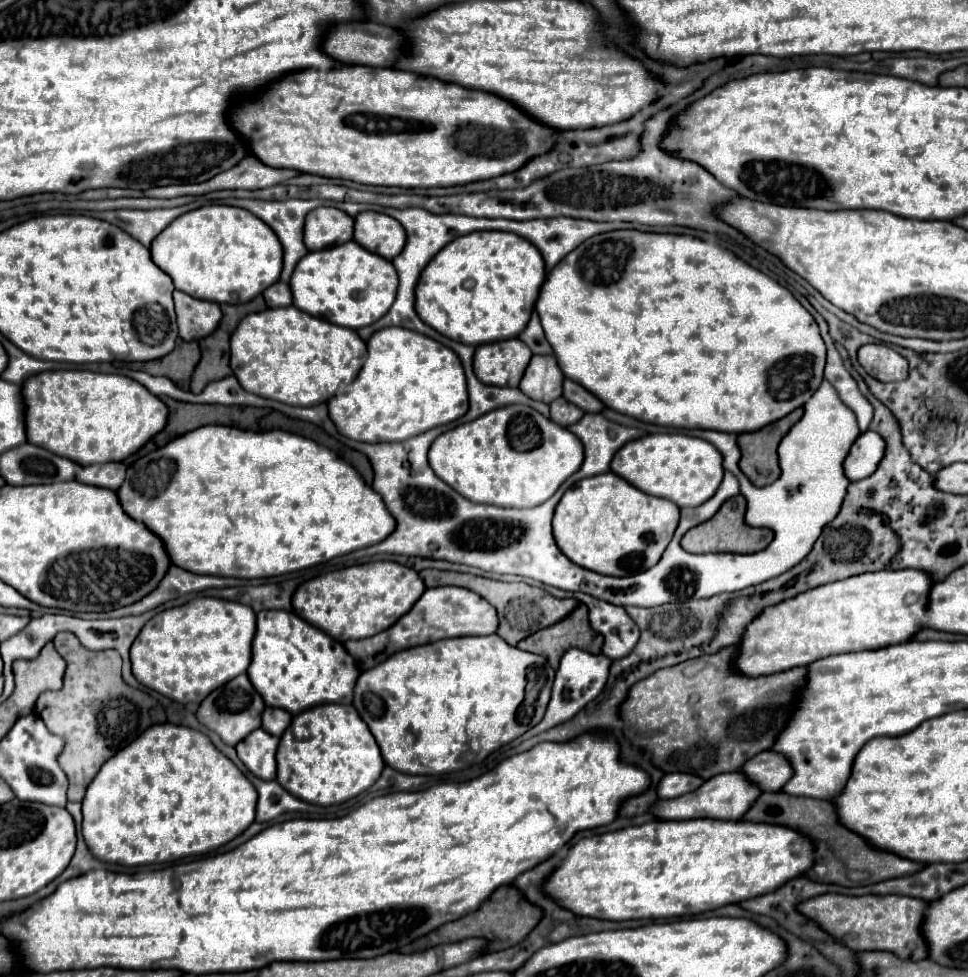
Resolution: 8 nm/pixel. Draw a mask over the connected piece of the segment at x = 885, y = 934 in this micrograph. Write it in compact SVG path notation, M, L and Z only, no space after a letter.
M827 893L799 903L797 911L807 919L815 921L819 929L829 933L837 943L849 947L851 951L889 951L899 959L921 961L927 957L927 945L921 937L921 921L925 907L925 901L901 895L847 897Z

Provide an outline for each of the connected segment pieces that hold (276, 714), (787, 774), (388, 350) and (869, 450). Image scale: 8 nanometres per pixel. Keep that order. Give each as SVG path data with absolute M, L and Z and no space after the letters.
M267 707L265 713L263 713L263 729L267 733L273 733L273 735L281 735L287 725L291 721L291 713L285 711L285 709L277 709L277 707Z
M765 751L745 761L741 773L745 773L745 777L753 781L753 785L757 785L761 791L781 791L783 785L791 779L793 771L783 755Z
M385 327L367 341L367 357L359 375L343 395L327 401L337 431L365 443L393 443L421 435L463 417L469 409L467 383L459 357L439 341L401 327Z
M873 431L861 433L843 461L845 477L849 477L849 481L861 481L869 477L871 473L875 473L883 453L885 453L885 441L881 439L881 435Z

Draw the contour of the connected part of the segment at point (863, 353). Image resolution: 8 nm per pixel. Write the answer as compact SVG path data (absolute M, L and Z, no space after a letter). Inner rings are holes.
M881 343L859 347L857 361L877 381L903 381L909 371L905 357Z

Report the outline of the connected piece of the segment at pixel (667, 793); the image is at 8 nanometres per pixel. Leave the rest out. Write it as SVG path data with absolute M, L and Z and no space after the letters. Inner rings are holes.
M669 773L659 781L657 795L659 795L659 799L673 799L683 793L691 793L693 789L697 789L701 785L703 785L701 777L693 777L687 773Z

